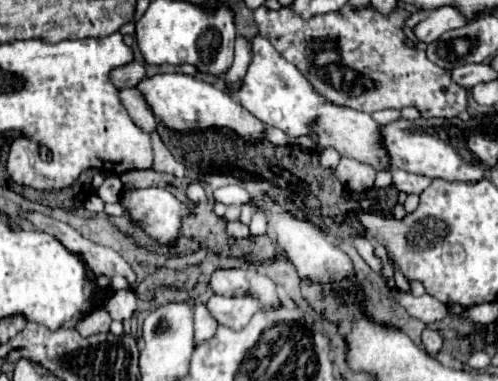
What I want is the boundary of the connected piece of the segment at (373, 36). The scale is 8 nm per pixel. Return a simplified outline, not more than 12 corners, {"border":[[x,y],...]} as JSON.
{"border":[[351,4],[255,24],[331,102],[455,118],[467,90]]}

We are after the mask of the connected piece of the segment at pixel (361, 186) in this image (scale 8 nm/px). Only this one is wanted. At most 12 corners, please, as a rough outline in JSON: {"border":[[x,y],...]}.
{"border":[[341,158],[335,176],[357,192],[375,184],[375,168]]}

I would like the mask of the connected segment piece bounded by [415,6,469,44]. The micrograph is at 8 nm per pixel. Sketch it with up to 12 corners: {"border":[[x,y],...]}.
{"border":[[441,6],[415,26],[421,42],[461,28],[469,18],[459,8]]}

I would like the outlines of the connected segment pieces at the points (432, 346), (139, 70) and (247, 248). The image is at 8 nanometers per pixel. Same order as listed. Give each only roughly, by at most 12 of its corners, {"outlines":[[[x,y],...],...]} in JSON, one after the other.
{"outlines":[[[433,328],[423,330],[423,346],[435,356],[443,346],[443,336]],[[131,62],[111,72],[117,88],[137,86],[147,78],[139,62]],[[269,236],[235,240],[231,254],[269,262],[277,248]]]}

